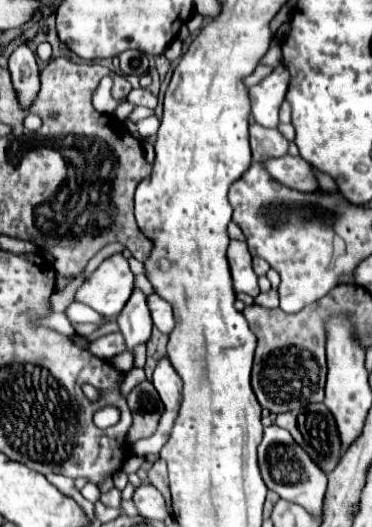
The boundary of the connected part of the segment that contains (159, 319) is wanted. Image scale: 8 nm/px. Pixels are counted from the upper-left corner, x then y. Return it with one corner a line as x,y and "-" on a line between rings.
157,293
149,295
147,297
147,305
149,305
149,311
151,311
151,319
155,323
155,327
161,331
161,333
171,333
173,329
173,311
171,311
171,305
161,299

